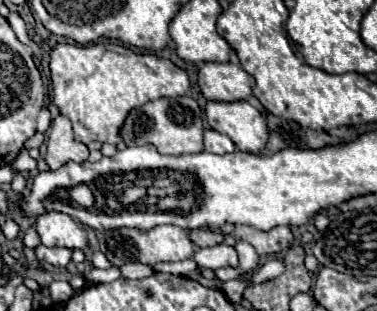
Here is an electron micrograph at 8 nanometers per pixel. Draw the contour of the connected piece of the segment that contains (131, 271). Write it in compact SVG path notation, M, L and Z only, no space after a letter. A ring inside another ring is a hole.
M126 263L120 267L120 271L128 279L144 279L144 277L150 277L154 273L152 267L144 265L144 263Z

